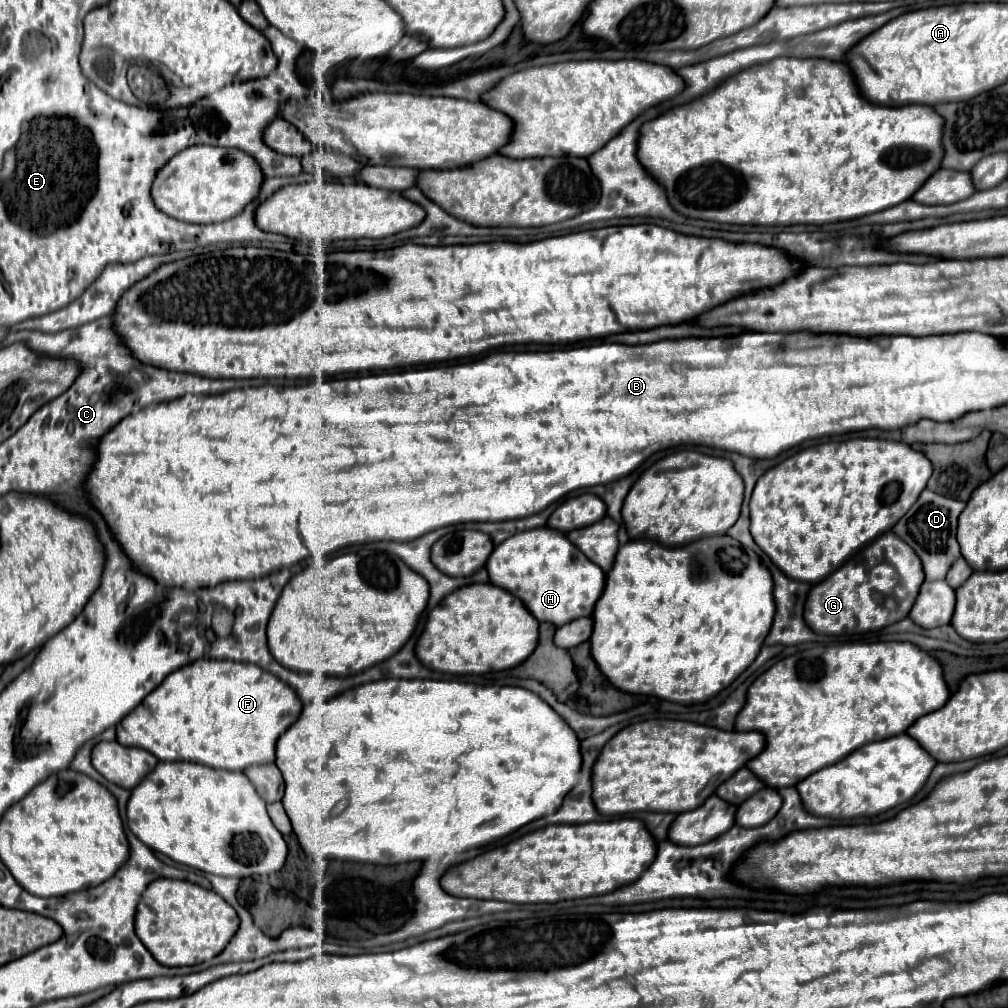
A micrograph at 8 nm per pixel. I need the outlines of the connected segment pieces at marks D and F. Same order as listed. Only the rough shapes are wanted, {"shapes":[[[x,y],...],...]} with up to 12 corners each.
{"shapes":[[[925,488],[893,526],[943,580],[961,558],[955,534],[965,504]],[[199,658],[117,724],[163,762],[275,760],[301,700],[255,664]]]}

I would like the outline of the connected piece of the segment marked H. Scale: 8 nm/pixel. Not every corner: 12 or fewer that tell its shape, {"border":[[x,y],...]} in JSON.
{"border":[[553,528],[487,560],[491,584],[555,626],[591,616],[605,572]]}

